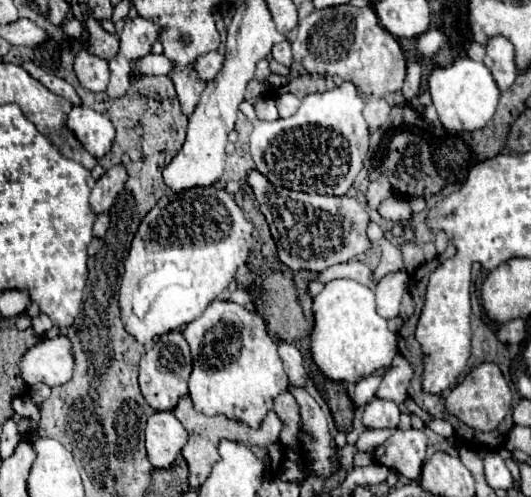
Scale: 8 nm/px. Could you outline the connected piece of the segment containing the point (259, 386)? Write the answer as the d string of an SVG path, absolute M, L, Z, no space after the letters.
M213 301L201 317L185 327L183 337L187 339L193 355L193 371L189 379L189 397L193 401L193 407L209 417L225 415L257 429L265 415L273 409L273 399L289 385L281 357L277 353L277 343L273 337L269 337L263 317L255 311L247 311L243 305L237 303Z

